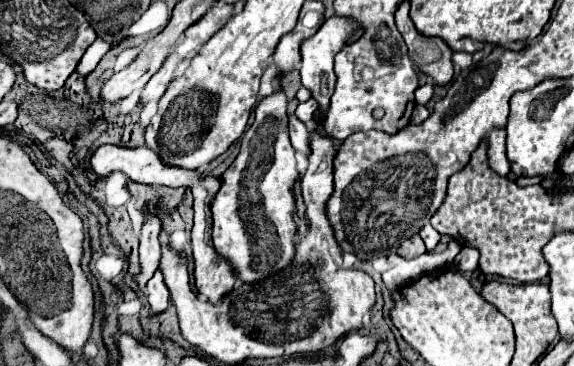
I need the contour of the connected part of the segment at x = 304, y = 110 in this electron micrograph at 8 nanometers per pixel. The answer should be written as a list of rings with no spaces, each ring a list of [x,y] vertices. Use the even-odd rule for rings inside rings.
[[[310,97],[308,101],[304,101],[304,103],[300,103],[300,105],[296,107],[296,117],[298,117],[302,123],[310,123],[316,109],[318,109],[318,105],[316,105],[316,101],[312,101],[312,97]]]

